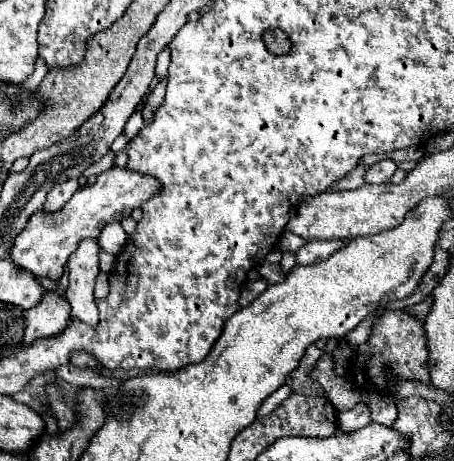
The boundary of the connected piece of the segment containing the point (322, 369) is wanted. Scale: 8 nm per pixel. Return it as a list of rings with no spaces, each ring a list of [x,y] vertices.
[[[330,338],[327,340],[327,352],[320,357],[316,369],[312,371],[314,379],[322,385],[322,389],[326,391],[328,399],[334,403],[334,407],[338,411],[344,411],[344,409],[350,409],[354,405],[358,405],[358,399],[360,399],[360,391],[346,383],[344,379],[336,377],[332,373],[332,367],[334,367],[334,359],[332,358],[332,352],[337,346],[337,339]]]

